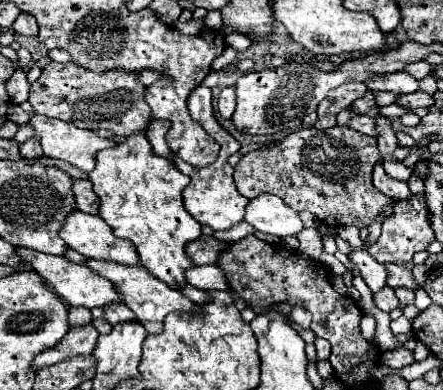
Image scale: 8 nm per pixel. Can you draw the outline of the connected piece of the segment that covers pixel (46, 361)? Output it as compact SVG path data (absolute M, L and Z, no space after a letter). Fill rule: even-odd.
M82 324L82 326L70 326L68 334L62 338L62 342L56 348L50 348L36 356L34 368L40 370L44 366L56 364L60 360L66 360L70 356L80 356L80 354L92 354L96 348L98 332L92 324Z

